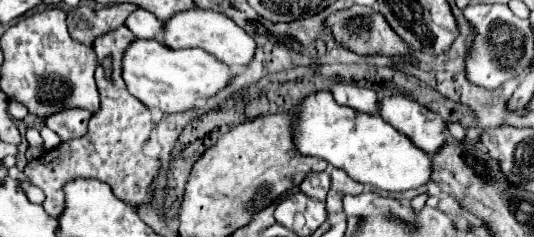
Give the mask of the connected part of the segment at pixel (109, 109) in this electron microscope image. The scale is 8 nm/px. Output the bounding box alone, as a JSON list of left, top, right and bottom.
[24,26,160,218]

